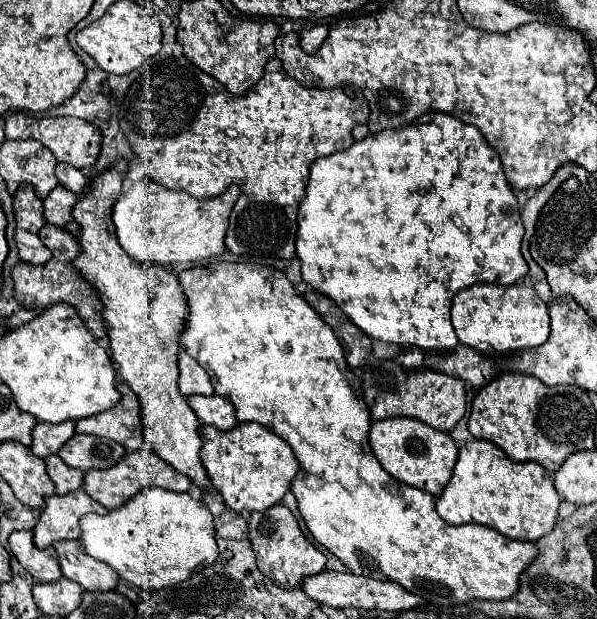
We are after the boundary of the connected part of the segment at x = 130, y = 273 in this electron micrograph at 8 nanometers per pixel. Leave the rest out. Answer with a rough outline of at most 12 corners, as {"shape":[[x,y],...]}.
{"shape":[[127,163],[73,207],[97,289],[145,441],[197,487],[199,419],[177,387],[177,277],[117,243]]}

